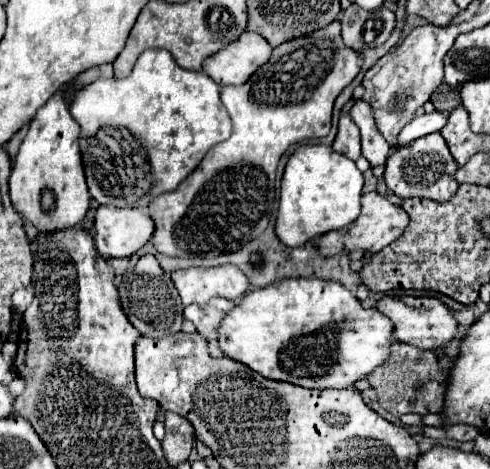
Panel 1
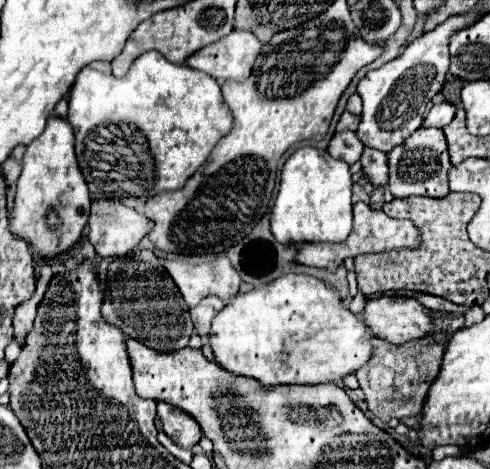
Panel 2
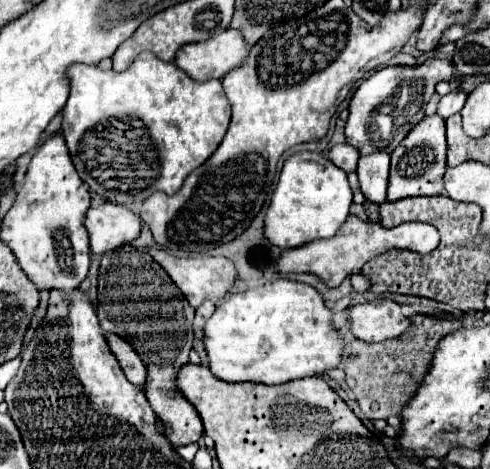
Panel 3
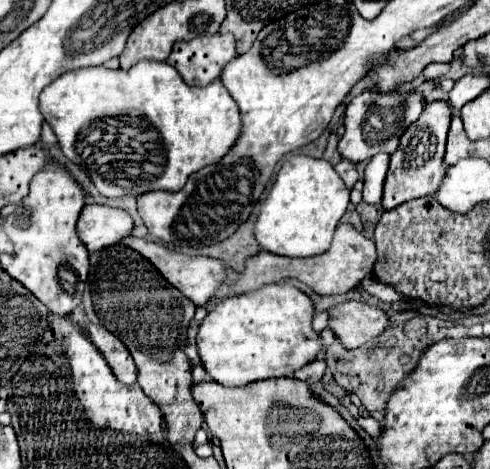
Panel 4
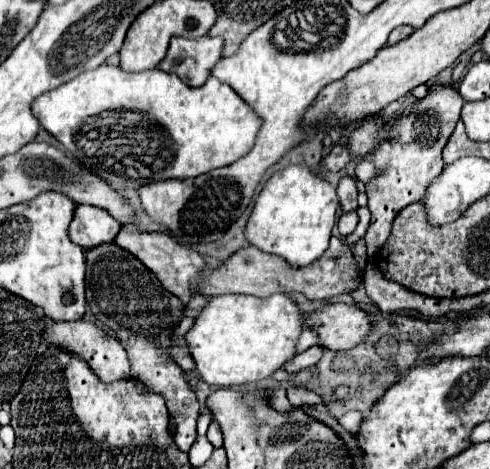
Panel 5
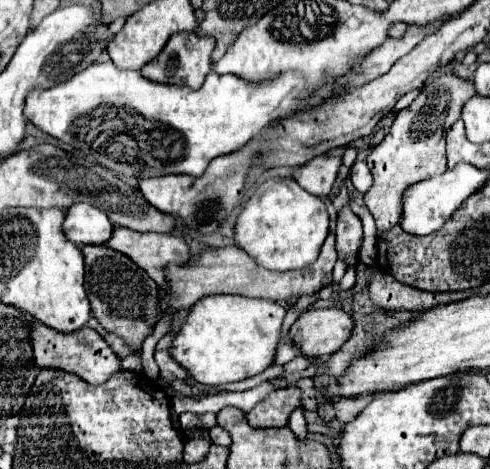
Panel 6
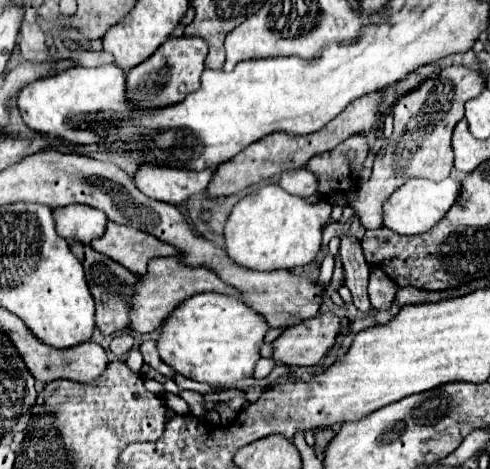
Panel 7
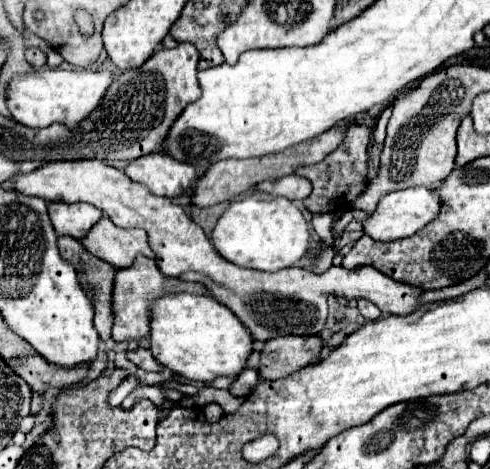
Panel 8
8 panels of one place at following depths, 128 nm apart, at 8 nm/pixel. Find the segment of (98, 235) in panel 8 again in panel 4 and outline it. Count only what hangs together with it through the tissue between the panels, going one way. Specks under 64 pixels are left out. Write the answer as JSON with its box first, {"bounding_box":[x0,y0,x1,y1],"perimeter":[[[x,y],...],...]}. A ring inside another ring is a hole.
{"bounding_box":[122,236,226,306],"perimeter":[[[126,236],[122,240],[122,244],[126,244],[128,248],[140,252],[146,260],[150,260],[156,270],[174,286],[178,288],[184,296],[188,296],[196,306],[204,306],[208,302],[208,298],[224,284],[226,272],[224,272],[224,262],[216,260],[216,258],[206,258],[206,256],[186,256],[182,252],[174,252],[168,248],[162,248],[156,242],[150,242],[146,238],[134,238],[134,236]]]}

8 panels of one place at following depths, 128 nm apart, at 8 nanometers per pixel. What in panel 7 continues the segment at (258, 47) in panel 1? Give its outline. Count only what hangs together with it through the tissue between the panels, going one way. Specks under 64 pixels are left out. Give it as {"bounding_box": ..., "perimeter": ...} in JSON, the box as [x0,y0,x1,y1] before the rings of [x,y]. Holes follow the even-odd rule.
{"bounding_box":[126,38,208,110],"perimeter":[[[170,38],[166,40],[148,60],[128,70],[126,74],[126,100],[134,108],[154,110],[170,104],[182,102],[188,94],[200,88],[200,74],[204,72],[204,58],[208,54],[208,46],[200,38]]]}

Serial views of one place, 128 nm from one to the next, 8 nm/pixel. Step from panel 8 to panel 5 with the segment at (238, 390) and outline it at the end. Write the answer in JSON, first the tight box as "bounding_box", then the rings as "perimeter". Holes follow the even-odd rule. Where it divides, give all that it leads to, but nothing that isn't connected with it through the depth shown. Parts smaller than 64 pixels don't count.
{"bounding_box":[296,328,318,354],"perimeter":[[[304,328],[302,334],[300,334],[300,338],[298,338],[298,346],[296,346],[298,350],[296,350],[296,352],[300,354],[300,352],[308,350],[308,348],[314,346],[314,344],[318,344],[318,336],[316,336],[316,332],[312,332],[310,328]]]}

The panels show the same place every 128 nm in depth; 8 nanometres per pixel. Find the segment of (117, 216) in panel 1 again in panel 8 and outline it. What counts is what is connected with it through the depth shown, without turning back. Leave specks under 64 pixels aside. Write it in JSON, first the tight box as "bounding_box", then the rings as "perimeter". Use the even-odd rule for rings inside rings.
{"bounding_box":[48,202,102,240],"perimeter":[[[50,202],[48,216],[58,236],[72,236],[80,240],[102,218],[102,212],[84,202],[76,202],[76,204]]]}

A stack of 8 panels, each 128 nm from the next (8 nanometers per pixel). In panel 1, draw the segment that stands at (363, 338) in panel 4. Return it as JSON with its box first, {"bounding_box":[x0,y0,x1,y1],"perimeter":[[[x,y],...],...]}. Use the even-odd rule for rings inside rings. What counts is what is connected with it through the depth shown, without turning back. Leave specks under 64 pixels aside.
{"bounding_box":[374,296,458,350],"perimeter":[[[382,296],[376,302],[374,308],[392,322],[394,336],[396,336],[398,342],[412,344],[416,348],[424,348],[424,350],[440,348],[440,346],[448,344],[454,338],[456,330],[458,330],[454,314],[438,298],[414,298],[414,296],[394,298],[394,296]]]}

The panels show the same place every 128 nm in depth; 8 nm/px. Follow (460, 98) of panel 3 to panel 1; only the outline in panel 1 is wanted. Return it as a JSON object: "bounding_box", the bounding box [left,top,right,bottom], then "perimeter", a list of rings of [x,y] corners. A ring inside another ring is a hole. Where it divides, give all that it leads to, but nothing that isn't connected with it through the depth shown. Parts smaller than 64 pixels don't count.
{"bounding_box":[398,110,448,146],"perimeter":[[[434,110],[430,114],[422,114],[422,116],[416,116],[406,128],[404,132],[400,132],[400,140],[398,140],[398,146],[404,146],[420,136],[426,136],[426,134],[432,134],[432,132],[440,132],[444,128],[448,120],[448,114],[446,112],[440,112],[440,110]]]}

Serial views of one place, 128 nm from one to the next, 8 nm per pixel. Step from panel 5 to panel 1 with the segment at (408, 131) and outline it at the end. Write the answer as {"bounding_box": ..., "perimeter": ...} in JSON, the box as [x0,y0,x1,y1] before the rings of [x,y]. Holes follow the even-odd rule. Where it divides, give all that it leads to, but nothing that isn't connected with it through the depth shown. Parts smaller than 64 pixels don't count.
{"bounding_box":[384,132,458,202],"perimeter":[[[434,132],[430,136],[422,136],[418,140],[412,140],[406,146],[400,146],[394,150],[386,160],[386,174],[384,180],[392,194],[400,198],[430,198],[438,202],[446,202],[454,196],[458,184],[454,180],[456,174],[456,162],[452,160],[446,140],[440,132]]]}

